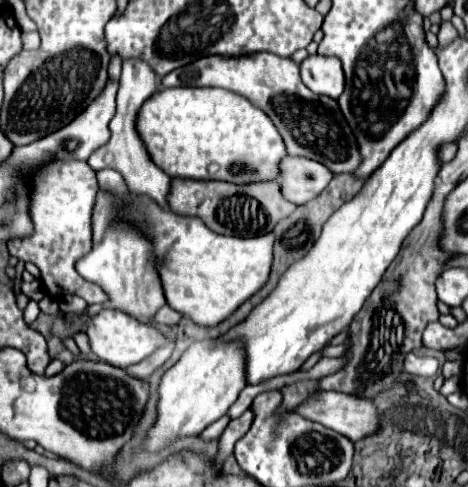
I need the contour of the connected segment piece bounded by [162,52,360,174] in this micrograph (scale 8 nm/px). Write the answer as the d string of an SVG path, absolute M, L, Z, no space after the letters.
M256 52L256 54L248 54L248 56L236 56L236 58L234 56L232 58L204 56L192 64L186 64L184 72L182 72L182 68L178 68L172 74L168 74L166 78L162 78L162 86L164 88L170 88L170 86L220 86L224 90L232 90L232 92L248 98L254 106L258 106L260 110L264 110L270 116L270 120L282 134L290 156L304 156L304 158L316 160L316 162L332 168L334 174L352 172L360 164L360 154L358 154L354 136L338 108L338 102L334 98L324 98L324 96L308 90L300 78L300 66L292 58L280 58L270 52Z

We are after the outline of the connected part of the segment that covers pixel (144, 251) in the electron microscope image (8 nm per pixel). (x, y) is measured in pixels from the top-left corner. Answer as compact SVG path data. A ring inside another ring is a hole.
M114 214L104 238L92 246L92 250L82 256L76 262L76 270L82 278L88 282L98 284L110 300L102 306L96 306L98 310L102 308L118 308L122 312L128 312L130 316L138 318L140 322L150 322L152 316L156 314L158 308L166 304L164 290L162 290L162 280L156 270L156 254L154 254L154 242L148 234L144 234L136 222L128 220L122 214Z

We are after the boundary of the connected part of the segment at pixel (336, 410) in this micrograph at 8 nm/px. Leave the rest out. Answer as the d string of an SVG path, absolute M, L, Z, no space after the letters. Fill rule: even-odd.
M322 390L322 392L314 394L312 398L300 402L296 406L296 414L304 416L312 422L318 422L322 426L328 426L334 432L350 438L352 442L376 432L376 424L378 424L378 414L376 414L376 408L370 400L364 400L360 396L346 396L346 394L334 392L334 390Z

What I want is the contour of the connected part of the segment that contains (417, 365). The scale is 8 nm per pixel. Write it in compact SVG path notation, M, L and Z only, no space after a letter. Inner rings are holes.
M408 352L406 360L404 360L404 368L410 374L418 374L418 376L436 376L436 360L434 358L418 358L414 352Z

